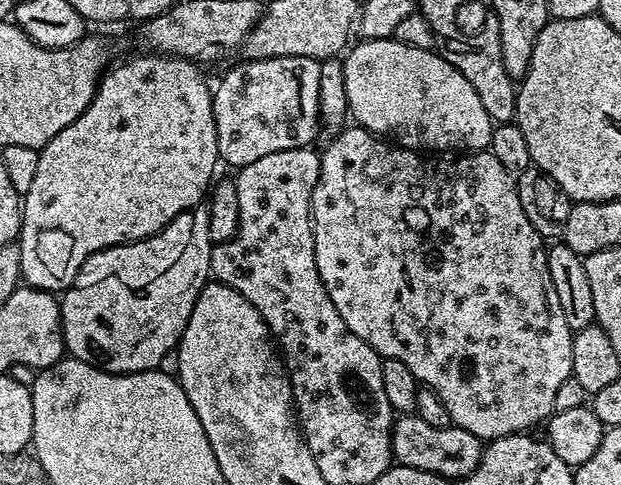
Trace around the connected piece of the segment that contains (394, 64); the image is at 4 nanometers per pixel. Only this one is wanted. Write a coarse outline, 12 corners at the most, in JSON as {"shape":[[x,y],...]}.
{"shape":[[393,38],[345,53],[349,115],[405,147],[489,149],[475,81]]}

